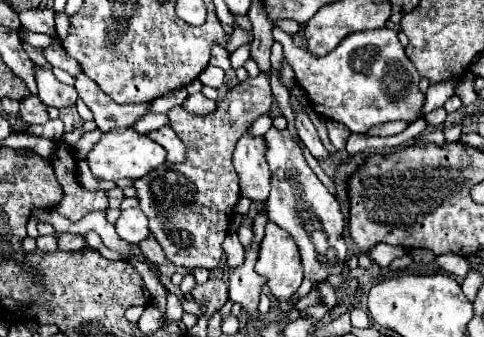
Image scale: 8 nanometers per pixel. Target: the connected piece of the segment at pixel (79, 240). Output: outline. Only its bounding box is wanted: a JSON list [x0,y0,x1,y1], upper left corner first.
[57,232,87,252]

